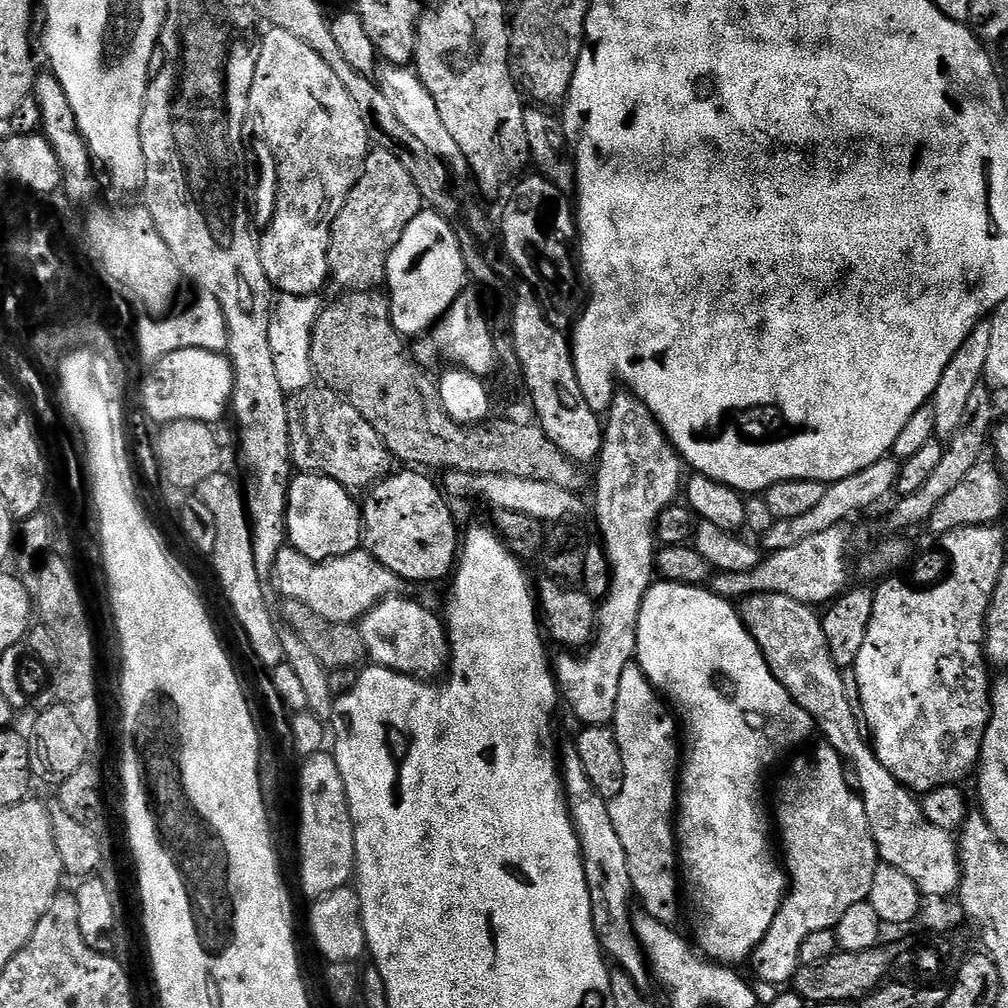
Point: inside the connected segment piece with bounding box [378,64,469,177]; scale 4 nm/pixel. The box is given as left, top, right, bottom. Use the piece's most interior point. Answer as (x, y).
(414, 105)

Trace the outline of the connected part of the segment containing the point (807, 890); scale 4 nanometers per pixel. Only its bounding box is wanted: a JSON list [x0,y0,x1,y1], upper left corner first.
[750,742,882,986]

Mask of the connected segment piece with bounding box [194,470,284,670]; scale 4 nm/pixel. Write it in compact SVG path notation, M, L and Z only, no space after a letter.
M221 470L210 474L194 490L194 496L202 500L202 503L214 514L217 537L214 550L210 555L210 561L216 567L216 576L224 587L224 596L252 647L252 652L265 664L268 670L277 668L284 663L284 651L280 641L281 629L276 628L276 620L268 609L268 600L264 597L265 581L260 579L258 566L254 562L254 546L252 545L252 526L248 518L246 496L241 485L236 484Z

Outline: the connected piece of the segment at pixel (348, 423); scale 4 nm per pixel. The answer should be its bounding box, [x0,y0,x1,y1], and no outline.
[287,386,394,490]

